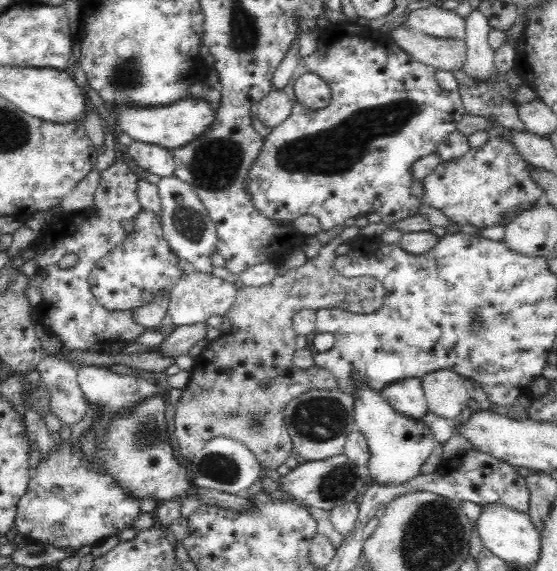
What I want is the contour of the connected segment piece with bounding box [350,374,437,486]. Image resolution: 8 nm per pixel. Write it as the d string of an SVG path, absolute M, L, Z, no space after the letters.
M350 374L350 379L354 425L364 435L368 445L368 466L363 470L370 476L372 483L403 485L422 474L420 468L430 458L437 444L430 427L421 418L406 418L392 408L380 391L372 389L359 376Z

